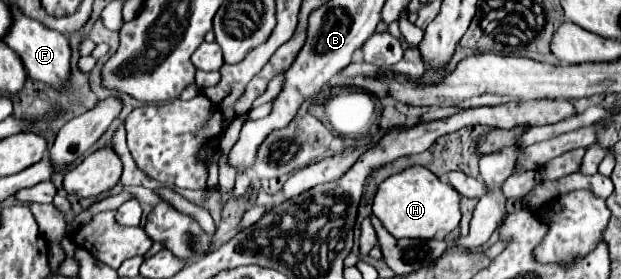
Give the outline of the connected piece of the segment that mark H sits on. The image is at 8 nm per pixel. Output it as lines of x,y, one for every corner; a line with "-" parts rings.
410,166
400,174
386,178
378,186
372,212
394,238
430,240
438,232
450,234
454,228
458,228
460,222
458,204
460,204
460,194
452,186
440,182
438,176
424,166

